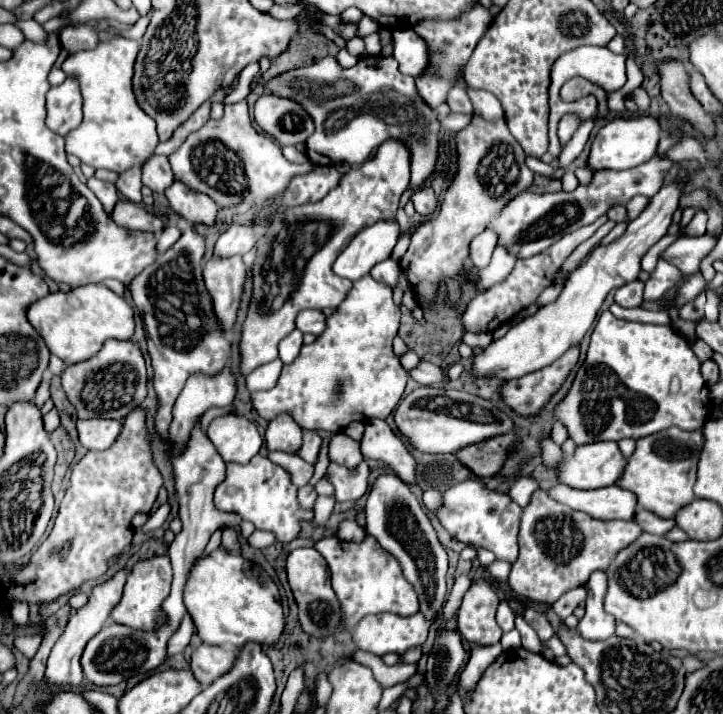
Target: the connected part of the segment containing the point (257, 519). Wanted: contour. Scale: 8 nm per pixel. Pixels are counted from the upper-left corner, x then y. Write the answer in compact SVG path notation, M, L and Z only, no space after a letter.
M263 455L253 457L249 465L227 465L227 477L215 489L215 505L221 511L239 513L245 521L251 521L255 529L271 531L281 543L289 543L299 537L301 523L313 519L313 511L299 505L297 487L293 485L289 471L271 463Z

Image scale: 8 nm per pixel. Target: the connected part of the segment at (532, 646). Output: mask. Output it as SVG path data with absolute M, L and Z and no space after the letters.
M517 617L517 619L515 619L515 627L517 627L517 631L521 633L523 649L533 651L533 653L541 653L541 641L539 641L537 633L527 625L527 621L525 621L523 617Z

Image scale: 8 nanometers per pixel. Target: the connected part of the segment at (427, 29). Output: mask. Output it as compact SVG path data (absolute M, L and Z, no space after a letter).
M473 3L473 7L465 13L461 13L459 17L445 19L445 21L425 19L425 21L413 25L413 29L427 41L429 53L431 53L431 63L429 63L429 69L425 71L425 77L417 79L417 93L431 109L435 109L437 105L441 105L445 101L449 89L457 81L459 71L465 67L471 51L475 49L481 35L489 29L492 21L491 13L481 3Z

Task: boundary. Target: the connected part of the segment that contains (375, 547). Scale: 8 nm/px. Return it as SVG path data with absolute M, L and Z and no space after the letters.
M329 535L319 539L315 543L315 549L325 557L331 571L333 591L337 593L341 607L345 607L345 629L357 625L365 615L371 613L395 613L407 617L419 611L417 595L405 581L397 559L381 549L381 545L373 537L367 537L363 543L353 543Z

